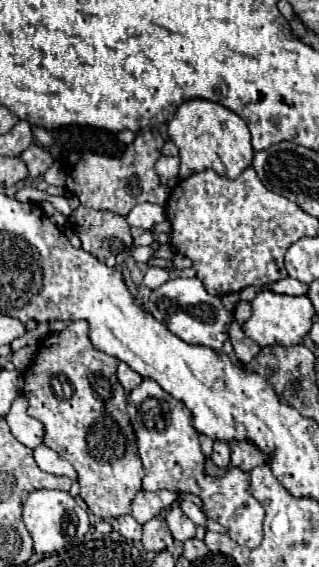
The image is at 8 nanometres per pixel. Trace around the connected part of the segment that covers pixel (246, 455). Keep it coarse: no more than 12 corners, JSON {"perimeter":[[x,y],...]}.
{"perimeter":[[232,441],[232,465],[252,471],[270,455],[252,441]]}

